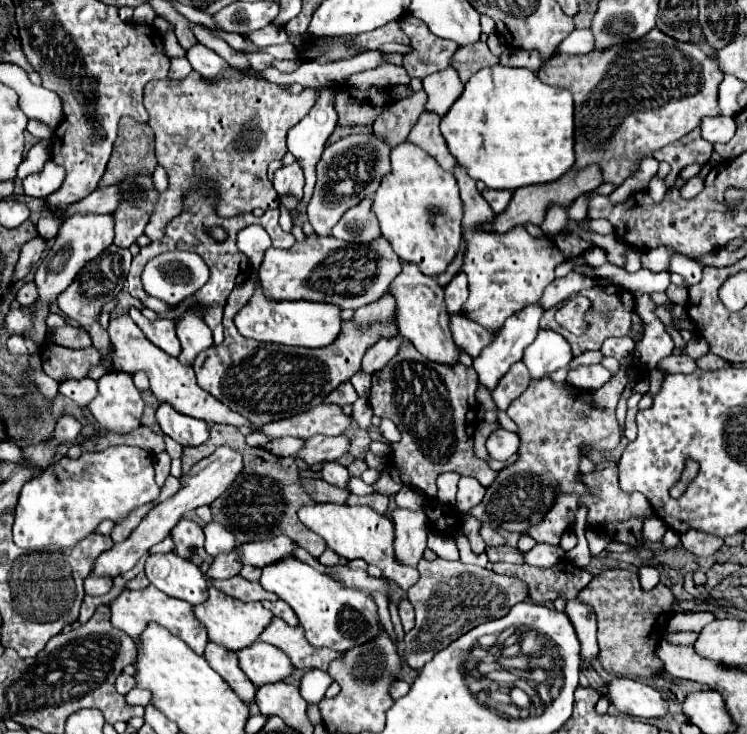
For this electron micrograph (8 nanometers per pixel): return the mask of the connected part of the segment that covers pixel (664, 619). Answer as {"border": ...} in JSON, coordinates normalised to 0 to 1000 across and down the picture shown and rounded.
{"border":[[[811,775],[803,783],[798,783],[776,808],[774,816],[784,824],[790,824],[798,835],[801,843],[801,879],[803,879],[803,892],[801,901],[806,903],[809,914],[817,920],[846,920],[854,925],[878,925],[889,917],[889,903],[884,895],[878,895],[881,876],[889,865],[889,851],[894,849],[900,832],[897,827],[905,827],[908,816],[902,808],[889,797],[881,794],[876,802],[862,805],[854,794],[851,781],[846,778],[833,778],[833,775]]]}

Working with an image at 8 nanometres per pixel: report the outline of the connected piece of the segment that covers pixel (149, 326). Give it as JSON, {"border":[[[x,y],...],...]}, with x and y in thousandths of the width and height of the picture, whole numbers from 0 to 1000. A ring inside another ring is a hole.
{"border":[[[177,418],[171,424],[171,429],[179,435],[179,440],[190,448],[190,454],[217,478],[222,478],[225,484],[236,486],[241,481],[241,462],[236,459],[236,440],[233,435],[209,435],[209,437],[198,437],[187,421]]]}

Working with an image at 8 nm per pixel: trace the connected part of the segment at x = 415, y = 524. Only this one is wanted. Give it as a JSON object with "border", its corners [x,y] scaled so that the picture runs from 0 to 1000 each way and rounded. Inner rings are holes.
{"border":[[[530,693],[525,699],[530,721],[530,764],[544,772],[557,772],[570,751],[573,704],[568,696]]]}

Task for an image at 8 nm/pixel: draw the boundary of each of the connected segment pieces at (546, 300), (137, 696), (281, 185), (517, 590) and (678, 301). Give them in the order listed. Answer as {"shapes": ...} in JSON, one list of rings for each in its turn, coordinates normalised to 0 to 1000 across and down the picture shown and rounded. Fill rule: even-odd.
{"shapes":[[[[766,369],[760,372],[758,377],[750,377],[750,380],[742,380],[728,402],[723,405],[723,416],[728,416],[728,421],[736,421],[742,416],[747,416],[750,410],[760,407],[763,402],[771,402],[774,396],[782,396],[782,394],[790,394],[798,388],[798,380],[795,377],[782,377],[779,372],[774,369]]],[[[177,939],[169,952],[174,955],[174,960],[198,960],[201,958],[201,947],[195,944],[195,939]]],[[[394,219],[391,225],[380,225],[367,236],[367,257],[378,263],[391,263],[399,271],[404,271],[404,255],[407,255],[407,233],[402,230],[402,219]]],[[[570,764],[573,778],[562,786],[562,792],[546,802],[546,816],[557,830],[557,851],[541,868],[541,895],[552,911],[565,911],[584,887],[600,881],[618,862],[632,854],[664,843],[680,835],[680,830],[707,813],[707,800],[701,792],[680,783],[667,783],[648,772],[624,770],[618,764]],[[584,783],[584,786],[576,786]]],[[[897,388],[897,391],[892,394],[892,402],[894,402],[894,407],[897,407],[902,416],[918,416],[918,410],[921,410],[921,394],[918,394],[918,391]]]]}

